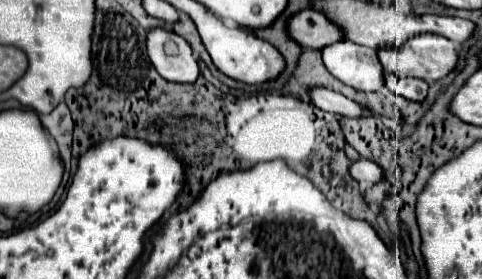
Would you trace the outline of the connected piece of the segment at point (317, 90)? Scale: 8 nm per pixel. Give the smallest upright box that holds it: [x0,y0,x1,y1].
[309,86,361,116]

